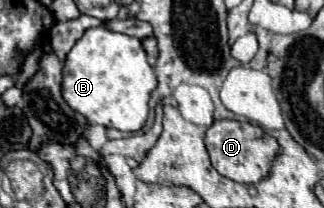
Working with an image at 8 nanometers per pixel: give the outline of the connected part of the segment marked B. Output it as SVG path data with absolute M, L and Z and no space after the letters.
M95 27L87 29L85 35L73 45L73 49L67 53L63 63L63 81L61 81L61 93L67 105L85 115L87 123L91 125L103 125L103 127L115 127L119 131L137 131L143 127L147 119L147 101L149 93L157 87L157 79L153 73L153 67L147 63L147 55L141 47L141 41L129 35L113 33L107 27Z

